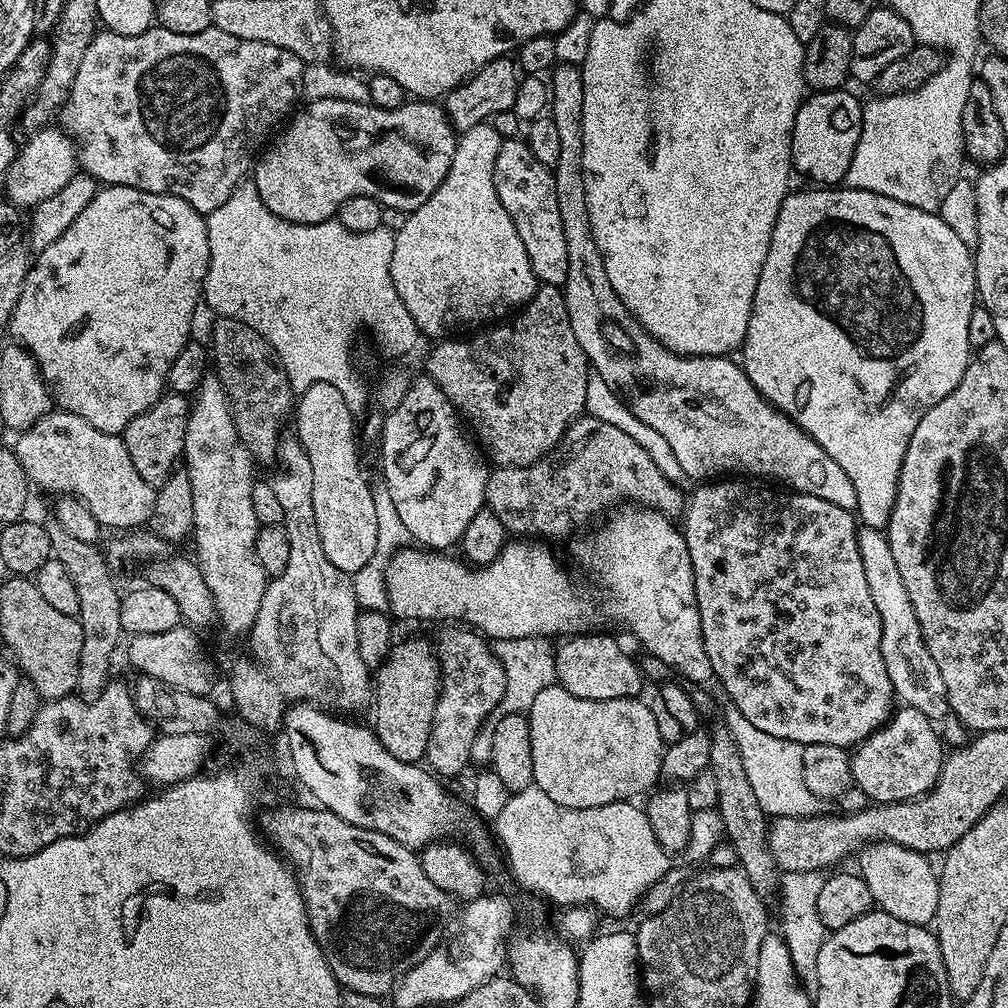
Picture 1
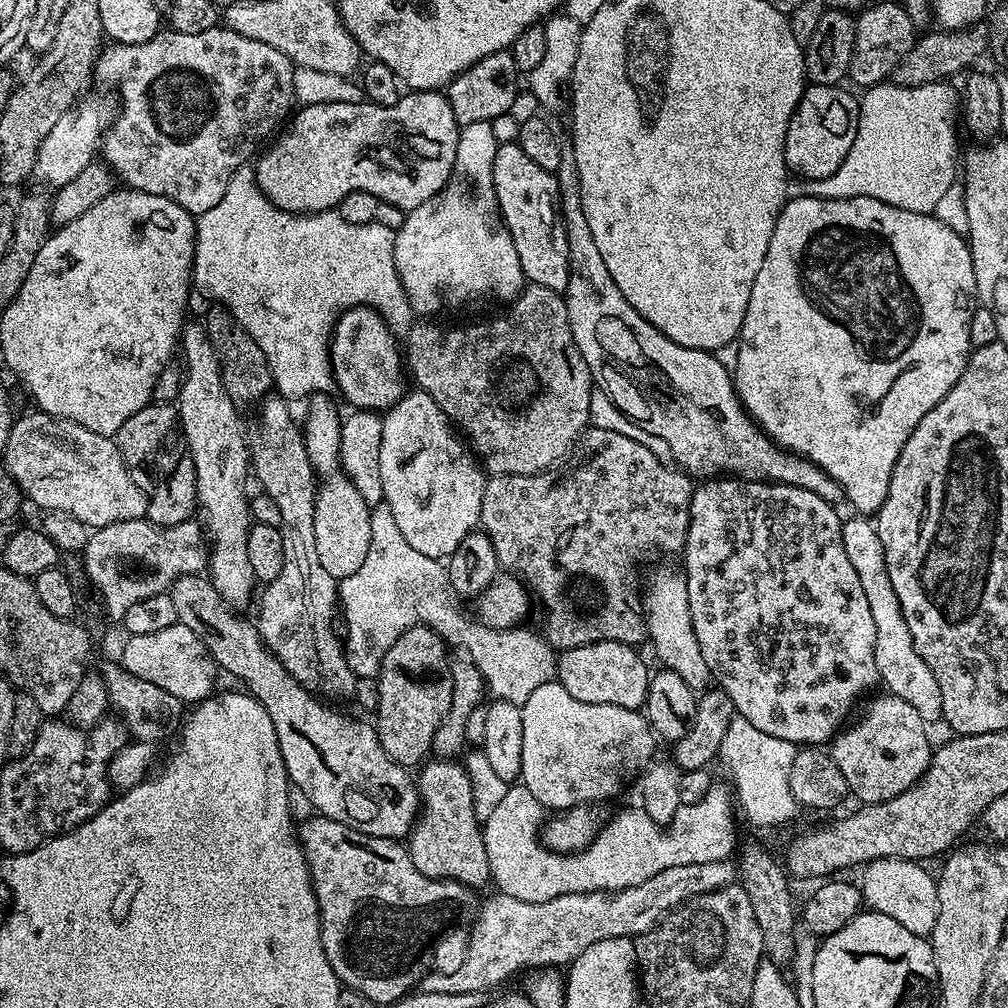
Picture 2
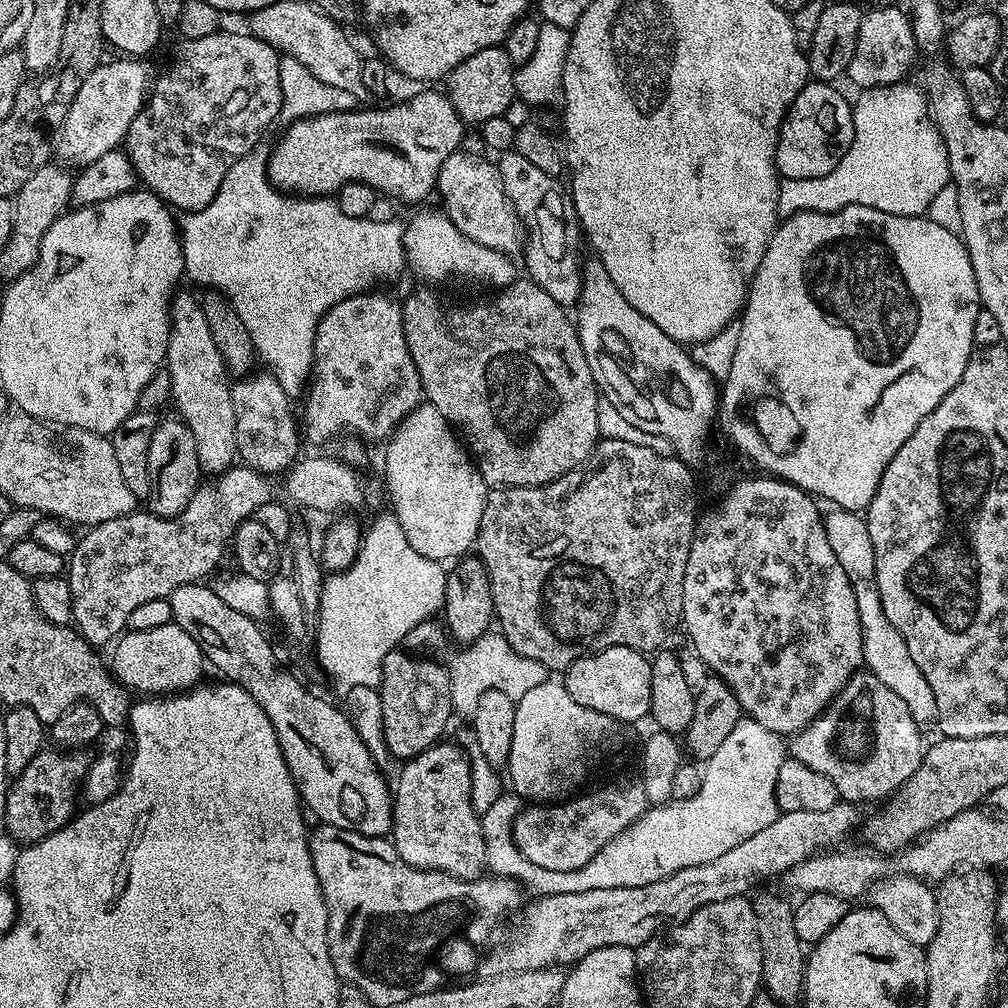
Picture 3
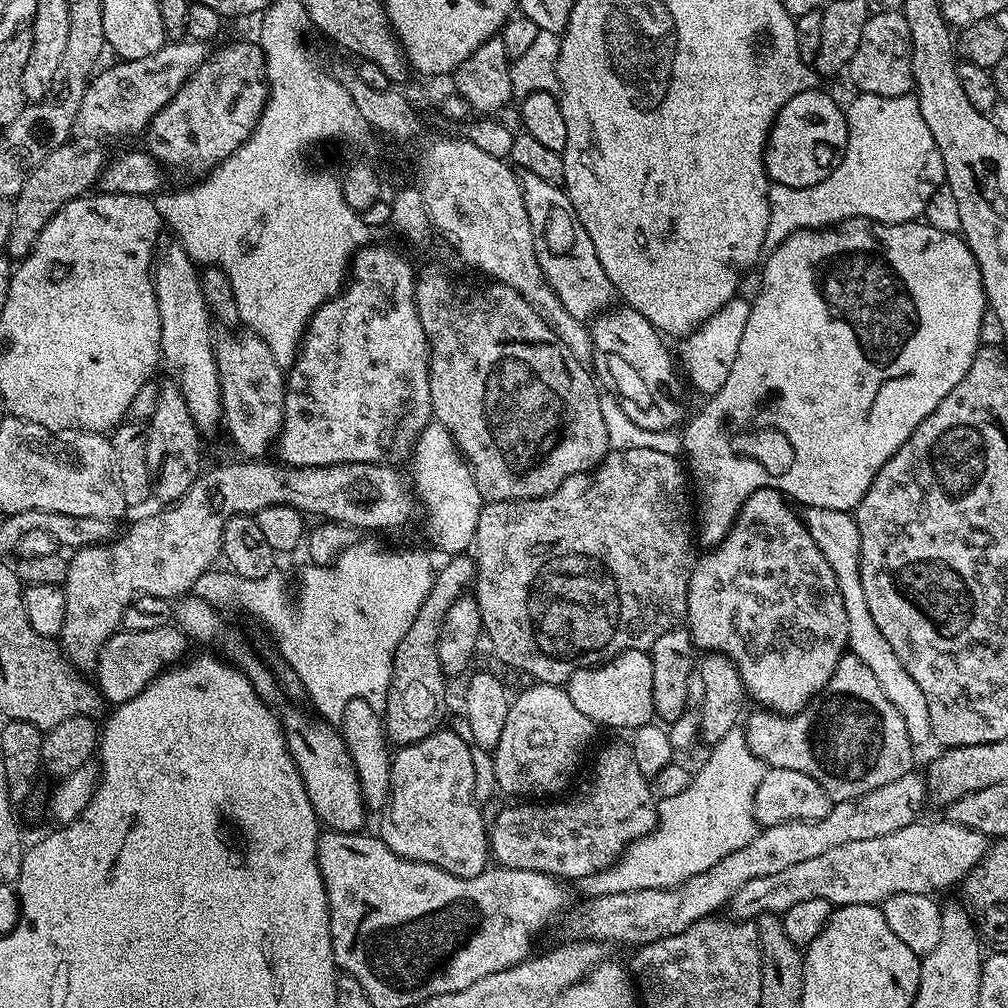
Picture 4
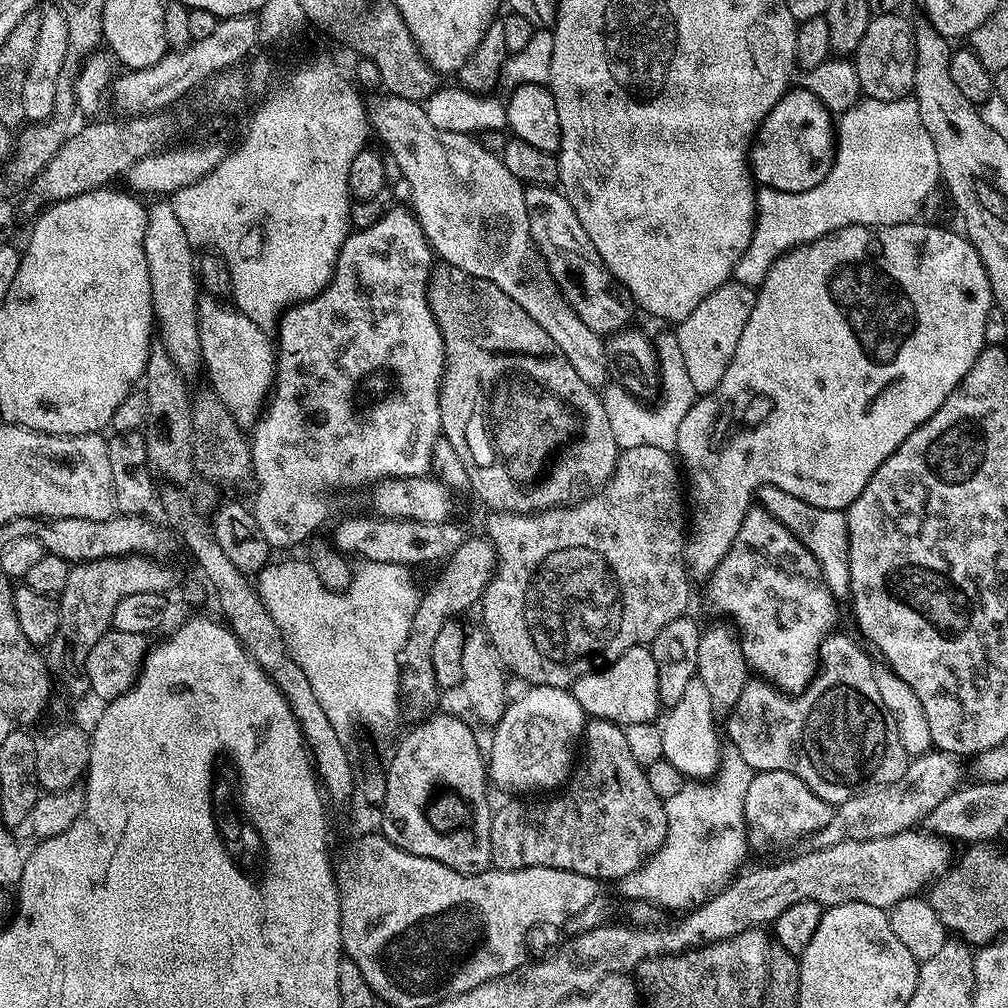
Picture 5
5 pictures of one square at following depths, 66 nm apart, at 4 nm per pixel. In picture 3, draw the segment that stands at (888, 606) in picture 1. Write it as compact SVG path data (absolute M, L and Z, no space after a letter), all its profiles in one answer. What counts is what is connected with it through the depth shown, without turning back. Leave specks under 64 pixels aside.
M832 510L832 513L823 517L826 538L830 538L830 550L842 562L842 570L852 583L852 589L858 602L858 618L860 629L864 635L864 663L867 671L877 676L882 683L890 686L902 702L906 702L906 710L915 718L921 726L930 725L936 719L936 707L934 706L934 690L930 690L930 682L918 670L914 658L910 658L910 650L898 634L898 630L886 618L886 610L882 608L882 598L876 585L876 563L874 562L874 546L870 542L870 530L868 521L861 513Z

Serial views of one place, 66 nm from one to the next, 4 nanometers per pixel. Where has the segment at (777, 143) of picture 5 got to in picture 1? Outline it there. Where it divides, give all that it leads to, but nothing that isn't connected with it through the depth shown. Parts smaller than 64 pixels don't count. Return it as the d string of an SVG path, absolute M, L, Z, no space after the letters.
M847 90L809 95L794 118L792 131L792 166L816 186L836 186L850 170L858 138L862 134L864 110Z

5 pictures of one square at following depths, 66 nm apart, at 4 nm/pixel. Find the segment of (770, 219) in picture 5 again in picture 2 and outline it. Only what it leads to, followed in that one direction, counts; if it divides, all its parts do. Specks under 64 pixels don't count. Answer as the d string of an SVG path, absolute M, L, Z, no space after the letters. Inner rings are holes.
M951 83L927 84L911 90L891 90L880 92L879 87L873 86L859 97L860 117L858 130L854 134L854 146L850 146L850 154L838 166L838 170L825 180L804 180L803 183L792 182L788 186L788 196L821 196L822 198L854 198L870 197L886 202L888 205L898 206L899 209L910 210L912 213L933 215L936 219L949 226L955 233L967 235L969 223L966 217L965 190L963 183L954 183L948 188L937 206L934 204L916 204L916 196L920 192L928 192L928 176L920 176L916 168L912 168L912 160L908 156L916 156L912 152L912 144L908 144L908 128L900 128L896 136L892 132L884 132L884 124L928 124L932 128L932 136L953 136L958 132L958 124L952 121L952 115L958 112L958 92L951 88ZM912 104L928 104L928 112L924 108L912 108ZM920 116L920 120L916 120ZM912 176L924 184L912 184ZM800 183L800 184L796 184Z

